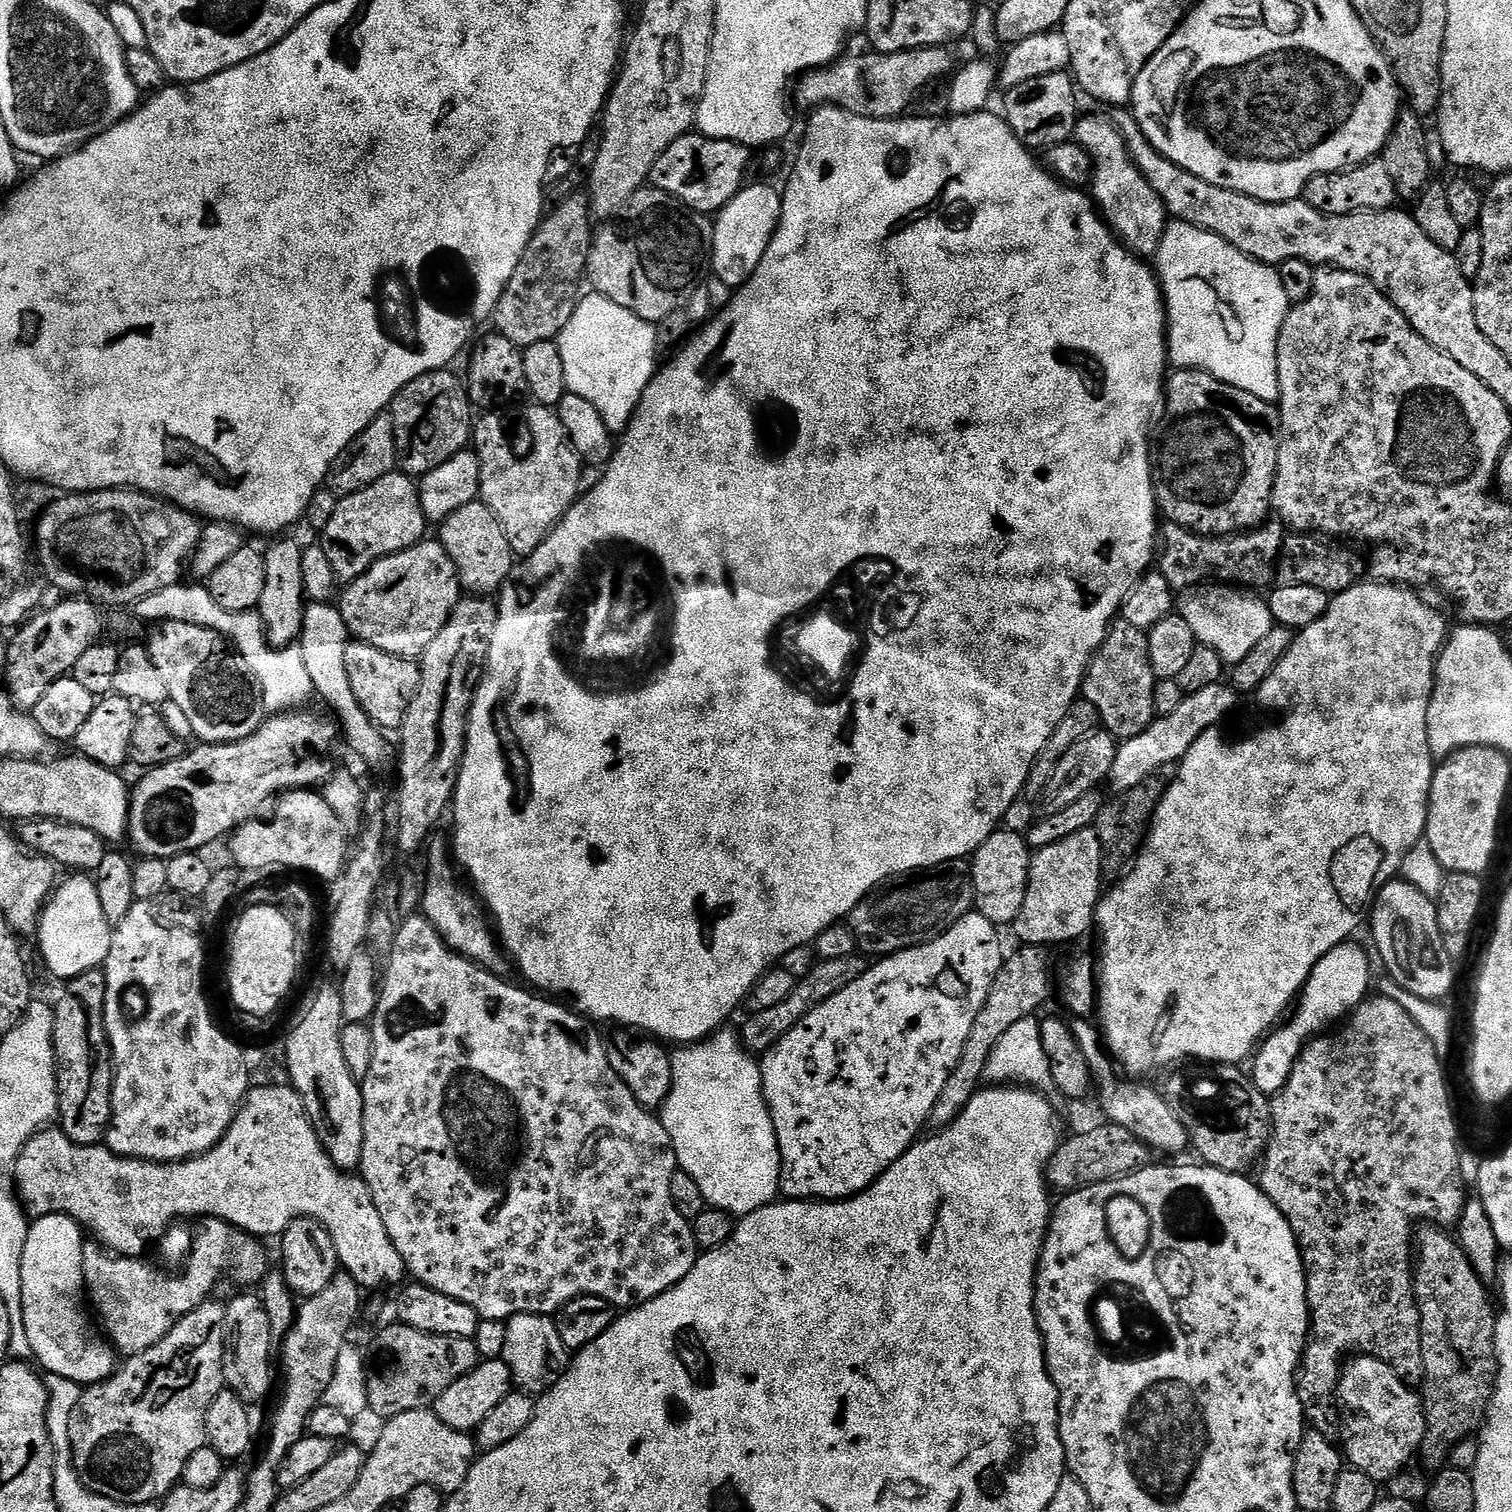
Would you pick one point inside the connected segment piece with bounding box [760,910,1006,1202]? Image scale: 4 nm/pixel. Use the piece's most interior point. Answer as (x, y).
(849, 1088)

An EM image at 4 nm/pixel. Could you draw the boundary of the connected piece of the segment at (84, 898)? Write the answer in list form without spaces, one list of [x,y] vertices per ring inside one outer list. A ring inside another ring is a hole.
[[[72,874],[72,877],[61,883],[53,891],[50,899],[45,903],[38,921],[38,937],[40,936],[40,956],[44,964],[57,976],[61,982],[69,982],[76,976],[99,969],[104,963],[106,954],[110,950],[113,925],[106,922],[102,914],[102,906],[98,903],[95,879],[88,874]]]

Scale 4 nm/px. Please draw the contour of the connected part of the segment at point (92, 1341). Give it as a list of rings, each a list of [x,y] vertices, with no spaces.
[[[44,1215],[37,1217],[28,1228],[26,1244],[23,1246],[22,1256],[22,1304],[23,1304],[23,1328],[26,1330],[26,1338],[30,1344],[33,1359],[38,1360],[37,1365],[51,1376],[64,1377],[68,1381],[73,1381],[81,1386],[91,1386],[99,1384],[115,1372],[118,1364],[118,1356],[113,1345],[105,1340],[105,1337],[92,1326],[87,1314],[84,1312],[84,1304],[86,1308],[86,1289],[84,1287],[84,1246],[86,1243],[84,1230],[76,1220],[68,1215]]]

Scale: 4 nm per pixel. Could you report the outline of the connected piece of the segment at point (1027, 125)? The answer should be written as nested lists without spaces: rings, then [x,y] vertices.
[[[1067,71],[1055,72],[1042,78],[1034,78],[1030,82],[1022,82],[1022,86],[1007,89],[1004,100],[1003,111],[1009,128],[1014,130],[1014,134],[1023,142],[1029,150],[1047,150],[1055,144],[1069,143],[1076,135],[1076,122],[1078,111],[1076,112],[1076,96],[1078,97],[1078,85]]]

